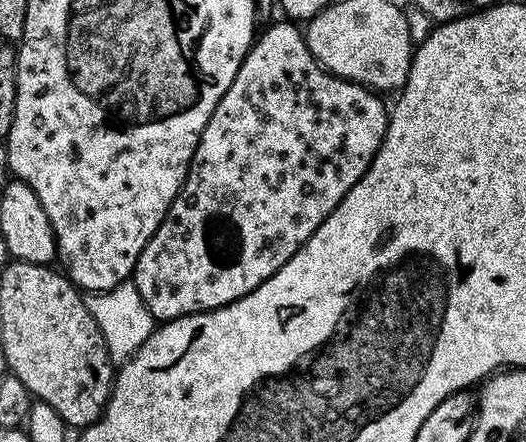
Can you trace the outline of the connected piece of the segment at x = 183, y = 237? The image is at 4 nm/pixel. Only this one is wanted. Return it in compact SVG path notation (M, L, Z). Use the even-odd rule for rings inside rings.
M282 20L282 21L283 21L283 22L275 22L275 21L272 21L272 22L271 22L271 23L270 23L270 25L271 25L271 24L272 24L272 26L271 26L271 27L269 27L269 28L268 28L268 30L267 30L267 31L265 31L265 32L264 32L264 34L263 34L263 31L262 31L262 33L260 33L260 34L259 34L259 35L258 35L258 37L256 37L256 39L255 39L255 41L254 41L254 42L252 42L252 44L251 44L251 49L250 49L250 50L248 50L248 52L247 52L247 55L246 55L246 56L245 56L245 60L244 60L244 61L243 61L243 63L242 63L242 64L241 64L241 68L240 68L240 69L239 69L239 71L238 71L238 72L237 72L237 76L233 76L233 84L229 84L229 88L228 88L228 89L227 89L227 91L226 91L226 92L225 92L225 96L221 96L221 100L220 100L220 101L219 101L219 103L218 103L218 104L217 104L217 108L213 108L213 116L209 116L209 124L205 124L205 128L204 128L204 129L203 129L203 131L202 131L202 132L201 132L201 136L200 136L200 137L199 137L199 143L198 143L198 144L197 144L197 148L196 148L196 149L195 149L195 155L194 155L194 156L193 156L193 160L192 160L192 161L191 161L191 167L190 167L190 168L188 168L188 169L187 169L187 178L186 178L186 179L185 179L185 181L184 181L184 182L183 182L183 187L181 187L181 189L179 189L179 191L178 191L178 192L177 192L177 196L176 196L176 197L175 197L175 199L174 199L174 200L173 200L173 204L172 204L172 205L171 205L171 207L170 207L170 208L169 208L169 212L168 212L168 213L167 213L167 215L166 215L166 216L165 216L165 220L161 220L161 224L160 224L160 225L159 225L159 227L158 227L158 228L157 228L157 232L153 232L153 236L152 236L152 237L151 237L151 239L150 239L150 240L149 240L149 244L145 244L145 248L144 248L144 249L143 249L143 251L142 251L142 252L141 252L141 256L140 256L140 257L139 257L139 259L138 259L138 260L137 260L137 264L136 264L136 265L135 265L135 272L134 272L134 275L133 275L133 281L134 281L134 283L135 283L135 286L136 286L136 288L137 288L137 292L139 292L139 293L140 293L140 296L141 296L141 300L143 300L143 301L144 301L144 304L145 304L145 308L147 308L147 309L148 309L148 310L149 310L149 312L150 312L150 313L151 313L151 314L152 314L152 316L153 316L153 318L154 318L154 319L155 319L155 320L158 320L158 321L159 321L159 322L160 322L160 323L165 323L165 322L171 322L171 321L173 321L173 320L174 320L174 319L175 319L175 318L184 318L184 317L185 317L185 316L189 316L189 315L190 315L190 314L204 314L204 312L206 312L206 311L207 311L207 310L216 310L216 309L217 309L217 308L221 308L221 307L222 307L222 306L227 306L227 305L228 305L228 304L230 304L230 302L235 302L235 301L236 301L236 300L238 300L238 299L239 299L239 298L240 298L240 297L241 297L241 296L245 296L245 295L246 295L246 294L252 294L252 293L253 293L253 291L254 291L254 290L256 290L256 288L258 288L258 287L259 287L259 286L260 286L260 285L261 285L261 283L262 283L262 282L264 282L264 281L265 281L265 280L269 280L269 276L273 276L273 275L274 275L274 274L275 274L275 272L276 272L276 267L280 267L280 266L283 266L283 265L285 265L285 264L286 264L286 262L288 262L288 260L289 260L289 259L290 259L290 258L291 258L291 257L292 257L292 256L293 256L293 255L294 255L294 254L296 254L296 252L298 252L298 251L299 251L299 249L301 249L301 247L303 247L303 245L304 245L304 244L305 244L305 240L309 240L309 236L313 236L313 232L317 232L317 228L321 228L321 224L322 224L322 223L323 223L323 221L325 221L325 220L326 220L326 219L327 219L327 218L328 218L328 216L329 216L329 215L330 215L330 214L332 214L332 213L333 213L333 212L334 212L334 211L335 211L335 209L336 209L336 208L337 208L337 204L341 204L341 200L342 200L342 199L343 199L343 198L344 198L344 197L345 197L345 195L346 195L346 194L347 194L347 193L348 193L348 192L349 192L349 188L353 188L353 184L357 184L357 183L358 183L358 182L359 182L359 181L360 181L360 180L361 180L361 176L365 176L365 172L366 172L366 171L367 171L367 169L368 169L368 168L369 168L369 164L370 164L370 163L371 163L371 161L372 161L372 160L373 160L373 159L375 159L375 157L376 157L376 156L377 156L377 152L378 152L378 151L379 151L379 149L380 149L380 148L381 148L381 144L382 144L382 143L383 143L383 137L384 137L384 136L385 136L385 132L386 132L386 131L387 131L387 119L388 119L388 117L389 117L389 106L388 106L388 103L386 103L386 104L385 104L385 103L383 103L383 102L382 102L382 100L381 100L381 99L379 99L379 98L382 98L382 97L380 97L380 95L379 95L379 94L378 94L378 93L376 93L376 91L373 91L373 90L369 90L369 89L367 89L367 87L365 87L365 86L362 86L362 85L361 85L361 83L359 83L359 82L351 82L351 81L349 81L349 79L348 79L348 78L338 78L338 77L337 77L337 75L336 75L336 74L330 74L330 73L329 73L329 71L327 71L327 70L326 70L326 68L324 68L324 67L323 67L323 66L322 66L322 64L320 64L320 62L319 62L319 61L318 61L318 60L317 60L317 59L315 59L315 57L314 57L314 56L313 56L313 52L309 52L309 48L308 48L308 47L307 47L307 40L306 40L306 37L305 37L305 34L304 34L304 31L303 31L303 30L302 30L302 29L300 29L300 27L299 27L299 30L298 30L298 28L297 28L297 27L295 27L295 26L298 26L298 25L296 25L296 23L295 23L295 22L294 22L294 21L291 21L291 20ZM267 249L271 249L271 250L272 250L272 252L273 252L273 253L275 253L275 263L274 263L274 265L275 265L275 266L276 266L276 267L275 267L275 266L274 266L274 265L272 265L272 266L271 266L271 262L270 262L270 260L269 260L269 259L267 259Z

